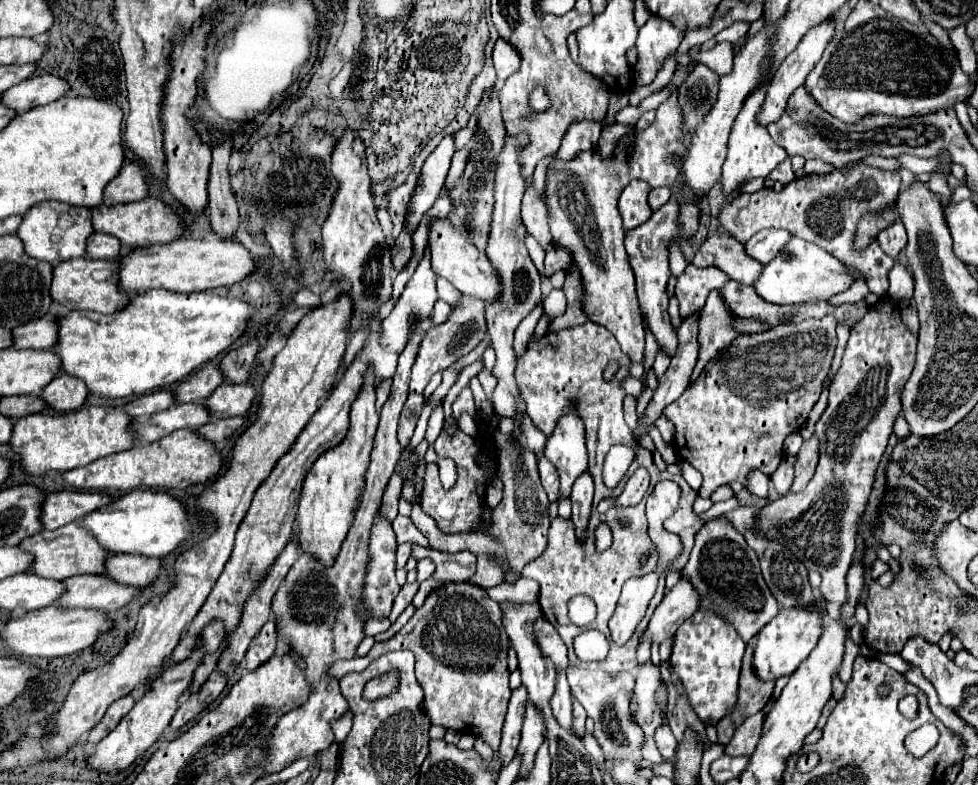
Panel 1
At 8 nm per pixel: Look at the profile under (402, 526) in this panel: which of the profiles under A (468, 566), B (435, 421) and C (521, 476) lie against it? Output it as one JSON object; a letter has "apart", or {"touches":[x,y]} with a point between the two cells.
{"A":{"touches":[419,544]},"B":"apart","C":{"touches":[419,531]}}

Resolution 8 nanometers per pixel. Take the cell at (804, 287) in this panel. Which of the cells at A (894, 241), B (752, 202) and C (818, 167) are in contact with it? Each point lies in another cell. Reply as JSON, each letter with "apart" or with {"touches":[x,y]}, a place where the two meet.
{"A":"apart","B":{"touches":[828,252]},"C":"apart"}

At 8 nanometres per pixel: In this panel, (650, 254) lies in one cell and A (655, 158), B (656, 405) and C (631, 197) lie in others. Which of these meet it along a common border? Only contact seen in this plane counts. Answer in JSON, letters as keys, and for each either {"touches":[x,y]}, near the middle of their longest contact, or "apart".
{"A":{"touches":[633,273]},"B":{"touches":[678,343]},"C":{"touches":[641,223]}}

